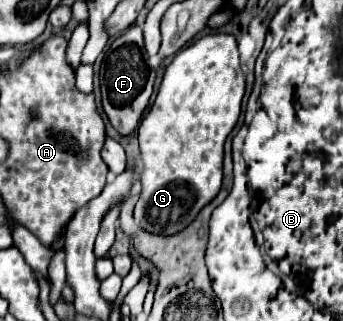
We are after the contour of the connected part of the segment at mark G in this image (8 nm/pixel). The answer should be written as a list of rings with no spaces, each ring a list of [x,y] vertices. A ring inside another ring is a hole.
[[[214,33],[214,35],[204,35],[200,37],[198,41],[194,41],[192,45],[184,47],[180,53],[176,53],[174,61],[166,67],[166,73],[164,73],[164,79],[162,79],[162,85],[160,85],[160,91],[150,107],[150,111],[144,115],[140,127],[138,127],[138,139],[140,139],[140,151],[142,151],[142,163],[144,163],[144,169],[142,169],[142,193],[140,193],[140,199],[136,203],[136,209],[134,209],[134,219],[136,223],[150,231],[150,233],[158,233],[158,235],[174,235],[178,231],[182,231],[186,225],[190,225],[194,221],[194,217],[198,215],[198,211],[212,199],[216,197],[216,193],[220,191],[220,185],[222,185],[222,155],[224,155],[224,141],[228,137],[228,133],[234,129],[238,117],[240,117],[240,103],[242,103],[242,97],[244,97],[244,73],[242,73],[242,67],[240,67],[240,57],[238,57],[238,43],[234,39],[234,35],[228,35],[228,33]]]

